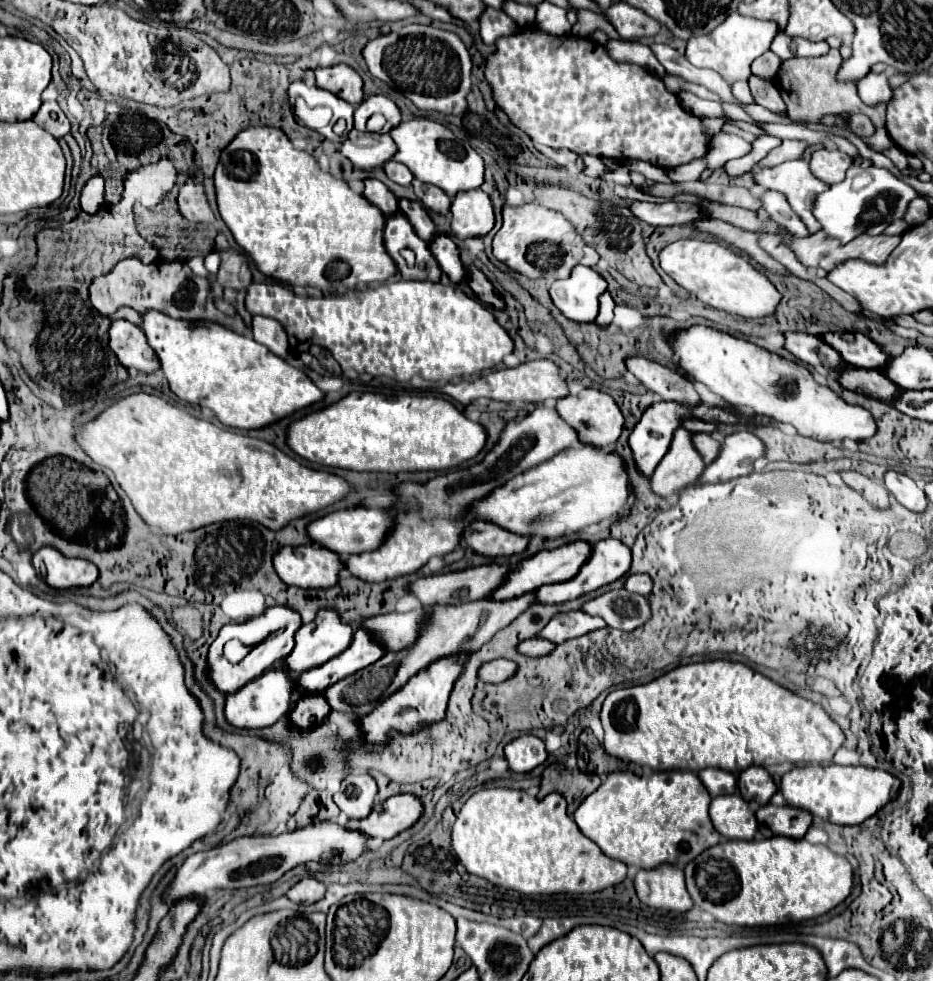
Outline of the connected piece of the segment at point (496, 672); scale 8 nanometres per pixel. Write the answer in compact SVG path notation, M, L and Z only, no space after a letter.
M495 659L479 669L479 679L485 683L503 683L505 679L511 679L513 673L517 673L517 663L509 659Z

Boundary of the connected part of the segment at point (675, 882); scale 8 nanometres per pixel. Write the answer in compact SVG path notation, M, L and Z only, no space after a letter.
M673 865L639 871L635 877L635 889L641 903L655 909L685 913L693 907L693 901L685 889L683 871Z

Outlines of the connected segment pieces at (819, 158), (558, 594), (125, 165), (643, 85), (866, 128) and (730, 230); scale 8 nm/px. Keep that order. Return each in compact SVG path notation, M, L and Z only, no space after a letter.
M821 147L811 153L811 173L825 181L827 185L835 185L845 179L845 171L853 165L853 159L835 147Z
M613 537L603 539L597 545L593 545L591 557L583 563L583 567L579 569L579 573L573 579L569 579L565 583L539 587L537 593L535 593L535 603L537 605L559 605L559 603L565 603L565 601L573 601L581 595L587 595L591 591L597 591L597 589L621 579L629 571L629 565L631 565L631 549L627 549L627 545L623 545L621 541L617 541Z
M123 113L119 117L109 117L101 127L93 127L87 133L91 145L93 145L93 167L97 173L105 179L105 199L107 203L117 203L123 193L123 175L127 171L135 171L143 165L157 163L159 159L167 157L175 163L177 173L189 173L189 177L195 177L195 169L191 171L193 163L193 147L185 137L179 137L171 133L171 129L159 121L147 119L145 115L137 113Z
M519 27L513 35L495 41L495 51L485 59L483 65L485 79L493 91L497 107L503 109L509 121L527 133L533 143L553 149L569 149L577 155L609 157L617 163L627 163L631 159L645 161L665 169L685 165L703 157L707 151L709 135L703 127L703 121L681 107L679 97L665 87L659 75L635 63L615 61L609 57L607 49L593 39L575 35L557 37L545 33L543 29Z
M851 115L851 131L855 135L873 135L875 127L865 115Z
M703 219L701 223L697 221L695 223L697 229L701 231L707 231L707 233L713 233L715 237L719 237L721 241L745 251L751 259L755 259L759 265L763 265L767 271L771 273L777 273L777 275L785 275L789 273L787 267L783 267L779 261L775 261L773 257L769 257L759 245L757 245L757 233L751 233L751 231L743 231L735 225L729 225L721 219Z

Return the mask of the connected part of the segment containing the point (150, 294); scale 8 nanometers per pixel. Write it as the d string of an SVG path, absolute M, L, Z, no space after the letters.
M139 259L137 263L117 263L111 273L95 277L95 281L89 287L89 293L91 293L93 307L105 317L113 315L119 307L133 307L141 315L153 309L173 319L187 319L187 321L209 319L235 327L235 321L223 315L213 305L209 281L203 277L195 277L193 271L181 261L155 261L153 267L149 265L141 267Z

